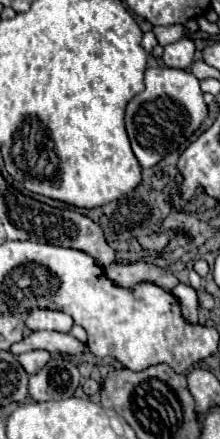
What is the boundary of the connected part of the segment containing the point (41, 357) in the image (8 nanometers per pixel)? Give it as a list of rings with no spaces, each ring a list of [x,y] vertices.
[[[28,351],[28,353],[18,355],[18,361],[26,369],[28,375],[34,375],[50,361],[50,353],[48,351]]]

